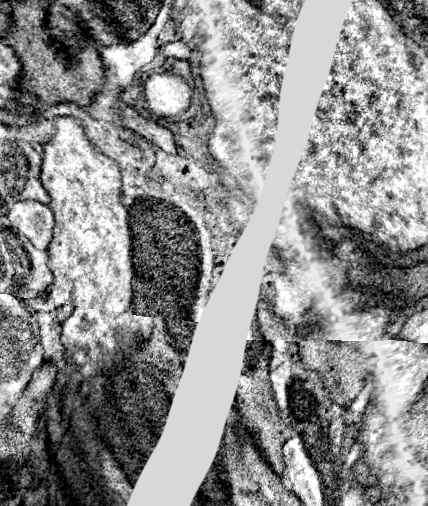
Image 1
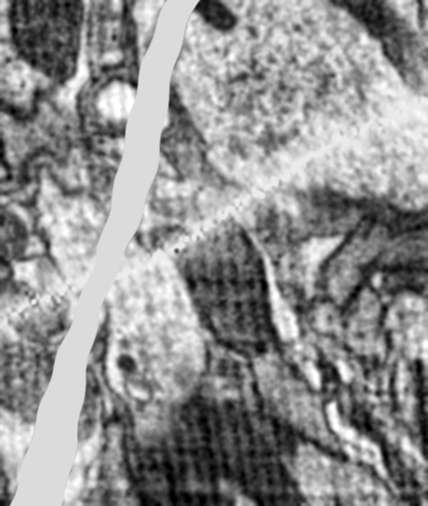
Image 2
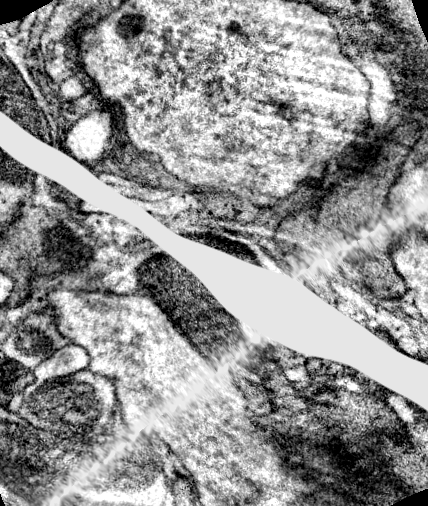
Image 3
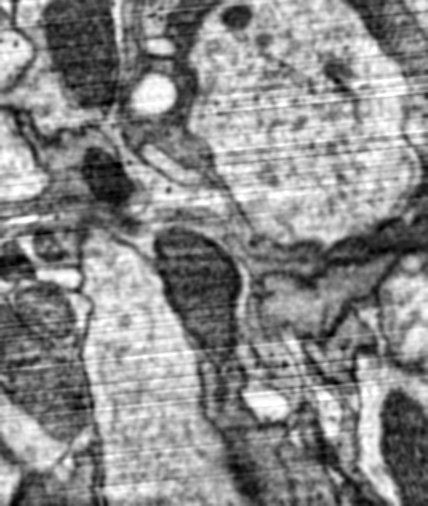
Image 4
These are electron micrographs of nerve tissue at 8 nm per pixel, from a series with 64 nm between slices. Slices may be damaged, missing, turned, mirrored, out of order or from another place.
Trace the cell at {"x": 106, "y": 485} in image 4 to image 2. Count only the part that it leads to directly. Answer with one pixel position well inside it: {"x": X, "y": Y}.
{"x": 155, "y": 346}

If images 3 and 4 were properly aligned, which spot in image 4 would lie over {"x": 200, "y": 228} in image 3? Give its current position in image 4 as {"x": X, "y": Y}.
{"x": 211, "y": 228}

